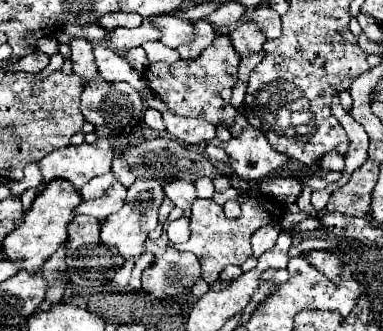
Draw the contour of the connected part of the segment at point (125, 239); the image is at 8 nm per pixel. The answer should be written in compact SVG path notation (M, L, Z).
M136 179L130 187L128 187L128 195L126 195L126 203L124 207L106 217L102 223L102 231L100 237L104 243L118 247L120 255L126 259L138 259L144 253L144 241L148 237L148 233L156 227L158 223L158 207L164 199L164 191L160 181L156 179Z

